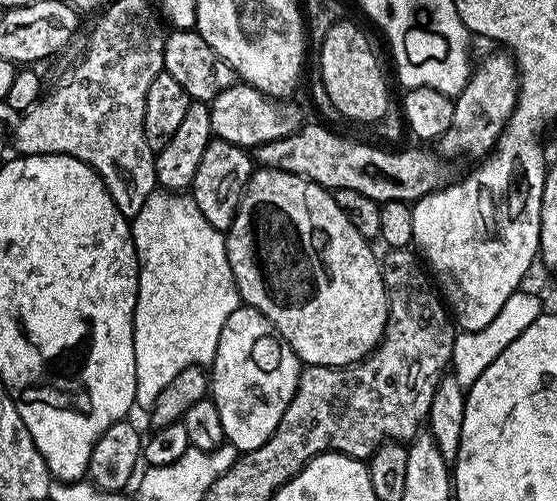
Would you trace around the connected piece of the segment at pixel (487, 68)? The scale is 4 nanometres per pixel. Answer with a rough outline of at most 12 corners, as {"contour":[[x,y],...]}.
{"contour":[[497,49],[453,99],[442,156],[492,152],[521,81]]}

